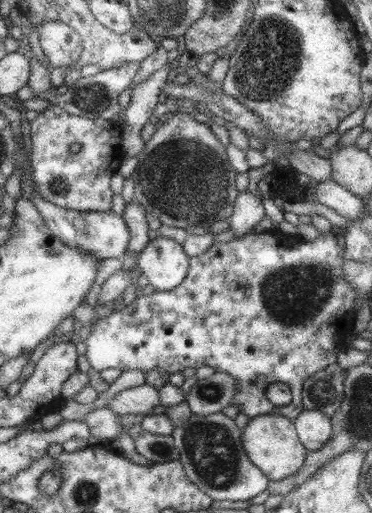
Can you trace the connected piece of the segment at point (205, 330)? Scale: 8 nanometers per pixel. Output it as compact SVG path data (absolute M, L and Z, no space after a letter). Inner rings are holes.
M276 230L264 233L253 231L244 234L242 238L235 238L227 243L213 243L202 254L189 258L189 267L184 280L171 291L153 292L151 295L136 296L130 305L122 307L120 311L112 311L108 316L97 319L89 329L89 335L85 339L85 356L90 368L100 372L104 369L116 368L118 370L138 370L146 374L157 369L167 374L182 372L185 368L200 368L208 366L215 371L228 373L232 380L236 380L236 391L230 399L230 405L238 408L239 412L247 415L248 418L256 417L258 414L276 414L293 420L302 410L301 389L304 380L312 374L325 369L328 365L337 361L336 355L345 349L345 336L351 331L353 322L355 292L340 278L341 266L346 259L343 251L335 245L335 238L332 233L318 233L309 242L304 242L297 236L284 234ZM280 381L286 383L291 393L291 401L287 405L274 406L266 398L265 392L269 383Z

